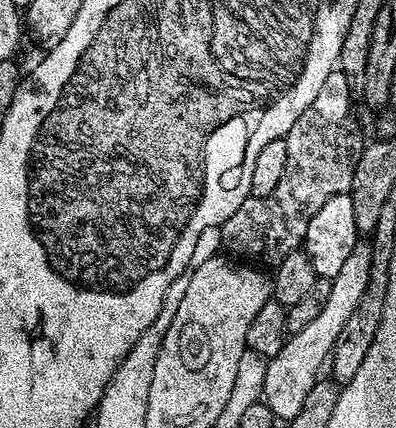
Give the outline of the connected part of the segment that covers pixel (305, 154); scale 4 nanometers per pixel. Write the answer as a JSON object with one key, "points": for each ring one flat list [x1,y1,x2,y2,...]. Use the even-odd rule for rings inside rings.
{"points":[[332,70,330,77,322,81,318,97,310,101,302,117,294,121,284,136,286,169,274,193,264,199,249,197,225,223,220,224,220,242,225,252,233,251,228,253,256,265,281,263,284,256,301,250,314,213,318,213,330,197,351,192,354,169,366,146,366,139,360,136,360,123,352,112,352,94,352,83,342,70]]}

